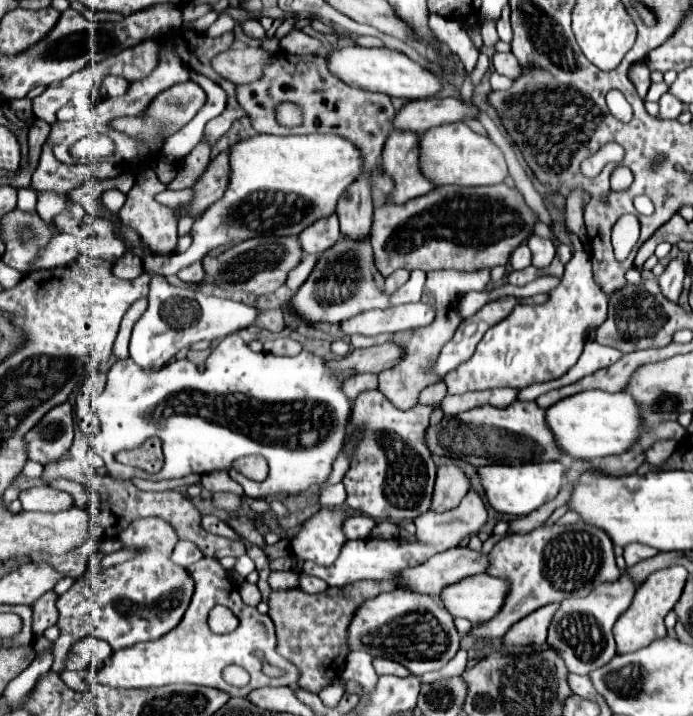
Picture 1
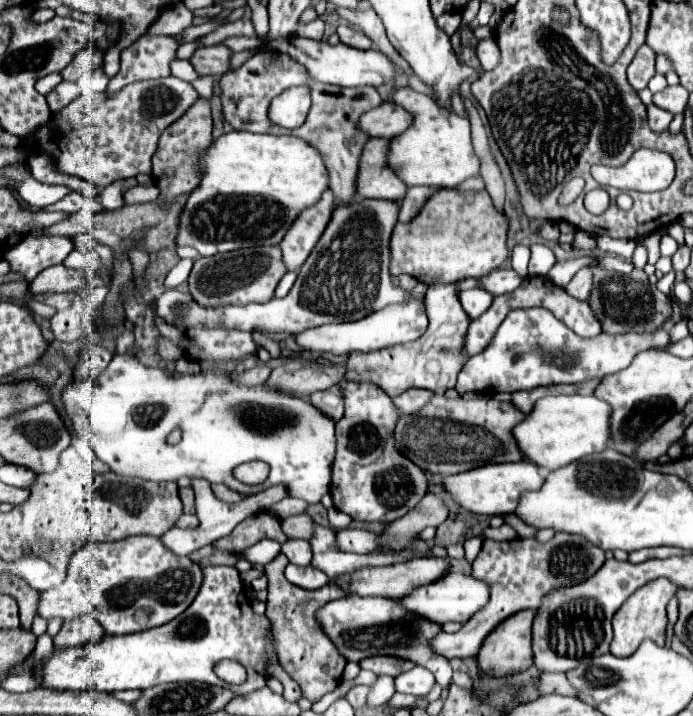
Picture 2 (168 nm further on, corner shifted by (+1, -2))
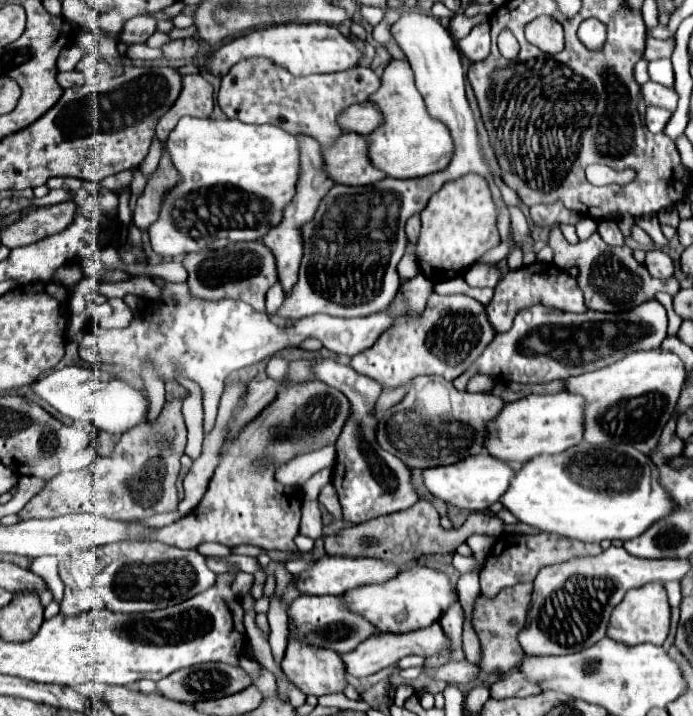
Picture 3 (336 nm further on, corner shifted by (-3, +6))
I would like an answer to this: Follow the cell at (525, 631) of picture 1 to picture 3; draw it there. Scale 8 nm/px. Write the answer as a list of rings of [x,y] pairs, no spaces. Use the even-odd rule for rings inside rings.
[[[522,583],[512,589],[504,589],[496,599],[484,599],[482,595],[476,599],[472,623],[482,643],[482,661],[480,661],[482,671],[504,675],[522,663],[524,651],[518,643],[518,633],[526,625],[530,597],[532,597],[532,583]]]

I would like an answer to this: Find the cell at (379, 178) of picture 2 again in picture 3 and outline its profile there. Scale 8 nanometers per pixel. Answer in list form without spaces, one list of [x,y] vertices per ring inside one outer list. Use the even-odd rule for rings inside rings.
[[[358,133],[340,135],[336,147],[324,151],[328,173],[342,185],[372,185],[388,175],[376,169],[368,155],[368,141]]]

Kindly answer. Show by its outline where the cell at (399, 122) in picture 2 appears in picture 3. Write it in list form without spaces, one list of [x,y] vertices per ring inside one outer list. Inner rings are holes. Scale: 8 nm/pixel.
[[[358,103],[348,107],[348,111],[344,111],[344,115],[340,115],[340,125],[344,127],[344,131],[354,131],[360,135],[370,135],[380,123],[384,121],[382,111],[376,103]]]

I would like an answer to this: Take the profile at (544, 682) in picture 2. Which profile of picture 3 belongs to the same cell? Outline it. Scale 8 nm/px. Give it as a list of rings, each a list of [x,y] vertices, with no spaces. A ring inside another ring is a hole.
[[[512,669],[506,677],[502,677],[490,687],[490,693],[492,693],[492,699],[510,699],[510,697],[538,695],[542,693],[542,689],[536,683],[528,681],[526,675],[520,675],[518,669]]]

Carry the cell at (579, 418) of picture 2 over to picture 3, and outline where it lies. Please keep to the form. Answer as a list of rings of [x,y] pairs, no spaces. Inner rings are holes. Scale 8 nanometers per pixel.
[[[554,393],[554,395],[528,395],[524,399],[518,399],[516,403],[508,403],[504,411],[492,419],[492,431],[488,435],[488,453],[504,459],[504,461],[514,461],[514,463],[526,463],[532,457],[538,455],[556,455],[560,451],[566,451],[580,441],[584,441],[584,397],[576,393]]]

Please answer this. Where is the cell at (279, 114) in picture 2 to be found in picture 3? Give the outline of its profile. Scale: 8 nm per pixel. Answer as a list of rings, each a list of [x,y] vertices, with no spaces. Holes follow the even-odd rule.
[[[284,23],[284,27],[262,27],[240,35],[220,47],[214,53],[210,71],[214,75],[226,75],[228,69],[248,57],[270,57],[274,63],[286,67],[294,77],[306,77],[314,73],[336,73],[358,67],[362,61],[362,51],[346,39],[338,27],[328,23]]]

